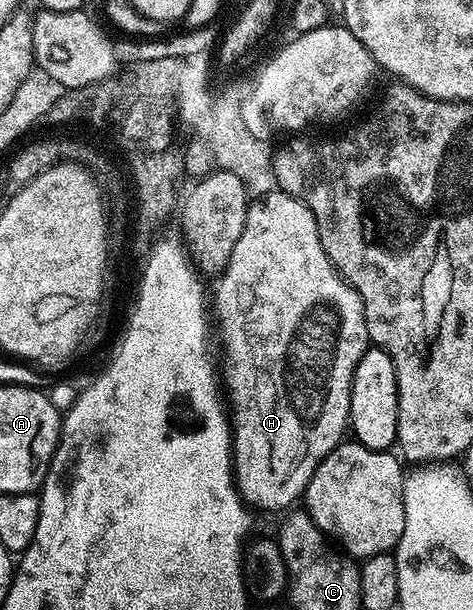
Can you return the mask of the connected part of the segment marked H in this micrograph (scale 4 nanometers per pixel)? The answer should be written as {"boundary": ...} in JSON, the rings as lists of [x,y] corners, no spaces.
{"boundary":[[[275,190],[275,191],[272,191],[272,192],[270,192],[270,193],[268,193],[268,194],[267,194],[267,195],[266,195],[266,196],[264,196],[264,197],[262,197],[262,199],[255,199],[255,200],[254,200],[254,201],[253,201],[253,203],[251,203],[251,204],[250,204],[250,205],[249,205],[249,207],[247,207],[247,210],[246,210],[246,221],[245,221],[245,222],[244,222],[244,230],[243,230],[243,231],[242,231],[242,233],[241,233],[241,234],[240,234],[240,238],[239,238],[239,239],[238,239],[238,241],[237,241],[237,242],[236,242],[236,246],[235,246],[235,247],[234,247],[234,249],[233,249],[233,250],[232,250],[232,254],[231,254],[231,255],[230,255],[230,261],[229,261],[229,262],[228,262],[228,266],[227,266],[227,267],[226,267],[226,271],[225,271],[225,272],[223,272],[223,273],[221,273],[221,276],[220,276],[220,279],[219,279],[219,280],[218,280],[218,281],[217,281],[217,283],[218,283],[218,282],[219,282],[219,284],[218,284],[218,290],[217,290],[217,291],[216,291],[216,292],[215,292],[215,294],[214,294],[214,304],[213,304],[213,300],[212,300],[212,316],[213,316],[213,319],[214,319],[214,316],[215,316],[215,318],[216,318],[216,319],[218,319],[218,336],[219,336],[219,338],[220,338],[220,339],[222,339],[222,352],[223,352],[223,354],[224,354],[224,355],[226,355],[226,357],[224,357],[224,358],[223,358],[223,360],[222,360],[222,368],[221,368],[221,364],[220,364],[220,380],[221,380],[221,383],[222,383],[222,384],[223,384],[223,385],[224,385],[224,396],[225,396],[225,399],[226,399],[226,400],[227,400],[227,401],[228,401],[228,419],[229,419],[229,421],[230,421],[230,423],[231,423],[231,425],[232,425],[232,471],[233,471],[233,473],[234,473],[234,478],[235,478],[235,481],[236,481],[236,487],[237,487],[237,489],[238,489],[238,491],[239,491],[239,493],[240,493],[240,495],[241,495],[241,497],[242,497],[242,499],[243,499],[243,501],[245,501],[245,503],[246,503],[246,504],[247,504],[247,505],[249,505],[249,507],[250,507],[250,508],[251,508],[251,509],[254,509],[254,508],[268,508],[268,509],[269,509],[269,510],[270,510],[270,511],[272,511],[272,512],[274,512],[274,511],[276,511],[276,510],[277,510],[277,508],[286,508],[286,507],[287,507],[287,508],[286,508],[286,509],[289,509],[289,508],[290,508],[290,507],[291,507],[291,506],[294,506],[294,505],[290,505],[290,506],[289,506],[289,504],[294,504],[294,503],[296,503],[296,502],[297,502],[297,500],[298,500],[298,503],[299,503],[299,501],[301,501],[301,500],[302,500],[302,499],[303,499],[303,496],[304,496],[304,493],[305,493],[305,491],[306,491],[306,487],[307,487],[307,486],[308,486],[308,482],[309,482],[309,481],[310,481],[310,479],[311,479],[311,478],[312,478],[312,474],[313,474],[313,473],[314,473],[314,471],[315,471],[315,470],[316,470],[316,466],[320,466],[320,462],[321,462],[321,461],[322,461],[322,459],[323,459],[323,458],[325,458],[325,456],[326,456],[326,455],[327,455],[327,454],[328,454],[328,453],[330,453],[330,451],[331,451],[331,450],[332,450],[332,449],[333,449],[333,448],[334,448],[334,447],[335,447],[335,446],[337,446],[337,445],[338,445],[338,444],[340,444],[340,443],[343,443],[343,440],[344,440],[344,437],[345,437],[345,436],[342,436],[342,435],[344,435],[344,434],[345,434],[345,435],[347,435],[347,432],[348,432],[348,425],[349,425],[349,422],[350,422],[350,395],[351,395],[351,394],[352,394],[352,378],[353,378],[353,377],[354,377],[354,371],[355,371],[355,370],[356,370],[356,366],[357,366],[357,365],[358,365],[358,363],[359,363],[359,362],[360,362],[360,358],[361,358],[361,357],[362,357],[362,355],[363,355],[363,354],[364,354],[364,353],[366,353],[366,350],[367,350],[367,347],[368,347],[368,345],[369,345],[369,344],[370,344],[370,335],[368,335],[368,333],[367,333],[367,332],[366,332],[366,319],[365,319],[365,318],[364,318],[364,306],[363,306],[363,305],[362,305],[362,299],[361,299],[361,298],[360,298],[360,294],[356,294],[356,290],[355,290],[355,289],[354,289],[354,287],[352,287],[352,285],[350,285],[350,283],[348,283],[348,282],[347,282],[347,280],[345,280],[345,278],[343,278],[343,277],[342,277],[342,276],[341,276],[341,274],[340,274],[340,273],[339,273],[339,272],[337,272],[337,270],[336,270],[336,269],[335,269],[335,268],[334,268],[334,267],[333,267],[333,266],[332,266],[332,262],[331,262],[331,261],[330,261],[330,259],[329,259],[329,258],[328,258],[328,254],[324,254],[324,246],[320,246],[320,234],[319,234],[319,233],[318,233],[318,231],[317,231],[317,230],[316,230],[316,218],[315,218],[315,217],[314,217],[314,215],[313,215],[313,214],[312,214],[312,210],[308,210],[308,206],[304,206],[304,202],[300,202],[300,201],[299,201],[299,200],[298,200],[298,199],[296,199],[296,197],[294,197],[294,196],[289,196],[289,194],[287,194],[287,193],[286,193],[286,192],[283,192],[283,191],[281,191],[281,190]]]}

